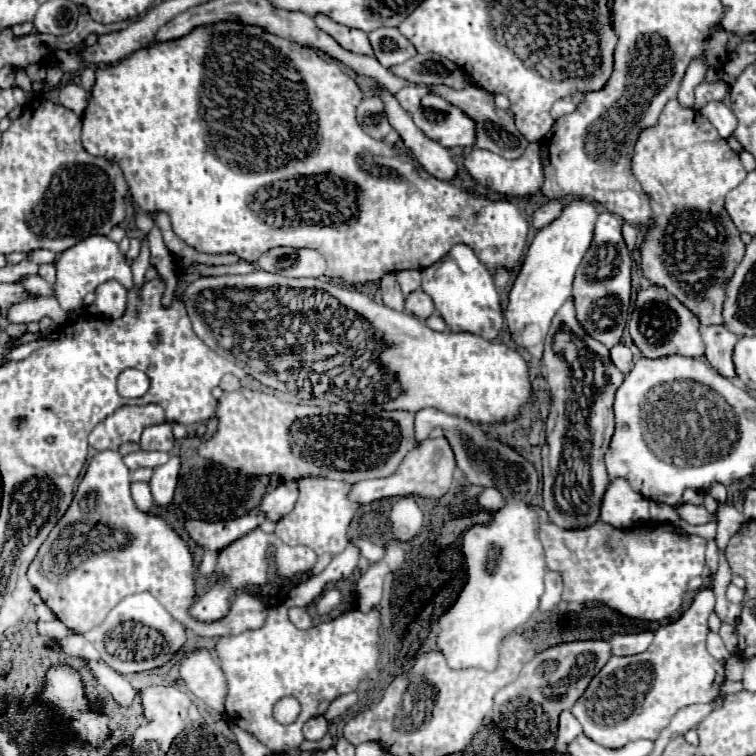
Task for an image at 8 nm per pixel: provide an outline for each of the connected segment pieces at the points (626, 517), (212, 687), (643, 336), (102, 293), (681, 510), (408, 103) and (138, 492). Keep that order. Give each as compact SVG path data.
M622 478L610 482L600 510L600 520L616 528L632 528L650 520L650 500L636 494Z
M196 650L188 654L180 662L180 676L194 696L224 714L226 678L222 674L220 664L212 658L208 650Z
M648 286L640 290L636 298L636 310L628 322L630 336L644 358L666 358L666 356L704 356L704 342L700 336L700 320L692 314L680 300L676 300L668 290L660 286Z
M108 280L96 288L94 300L94 316L98 318L120 318L126 308L126 288L116 282Z
M680 504L676 506L676 512L688 524L706 524L716 518L716 514L708 514L704 506L694 506L694 504Z
M406 86L402 88L398 94L396 94L396 100L400 102L400 106L406 110L406 112L416 112L420 108L420 100L422 96L426 96L430 92L428 86Z
M134 482L132 484L132 498L134 498L138 510L150 512L154 502L152 502L152 494L150 494L150 488L146 482Z

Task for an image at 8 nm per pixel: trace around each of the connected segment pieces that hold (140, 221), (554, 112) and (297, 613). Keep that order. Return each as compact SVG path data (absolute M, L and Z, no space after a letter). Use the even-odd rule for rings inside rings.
M138 212L136 214L136 226L144 232L144 236L150 232L150 228L154 226L154 220L152 220L152 214L148 212Z
M562 98L562 100L558 100L558 102L552 106L550 116L556 120L556 118L562 118L564 114L572 114L572 110L576 110L574 100L572 100L572 98Z
M290 608L288 616L290 616L290 620L292 620L292 624L296 628L300 628L300 630L312 628L312 618L308 616L308 612L304 608Z

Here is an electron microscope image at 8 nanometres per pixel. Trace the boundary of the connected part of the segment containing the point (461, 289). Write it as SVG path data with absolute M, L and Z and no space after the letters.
M454 246L450 256L444 256L440 262L426 268L422 272L422 290L434 300L438 314L452 332L470 332L486 340L494 340L500 334L504 320L494 278L468 246Z

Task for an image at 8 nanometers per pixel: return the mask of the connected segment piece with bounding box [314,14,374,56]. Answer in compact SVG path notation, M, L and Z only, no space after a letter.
M316 14L314 22L316 22L316 26L320 26L320 30L324 30L326 34L330 34L342 48L346 48L346 50L350 50L354 54L368 54L368 56L374 54L372 46L368 42L368 36L362 30L348 28L348 26L338 24L338 22L332 22L324 14Z

